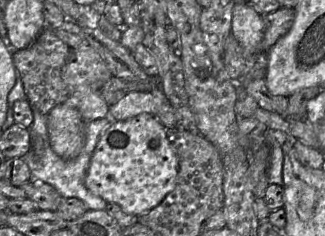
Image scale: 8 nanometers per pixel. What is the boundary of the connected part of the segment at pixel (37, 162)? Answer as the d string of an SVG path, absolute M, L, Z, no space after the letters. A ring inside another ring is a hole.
M37 110L32 111L34 120L29 128L32 148L28 154L21 157L30 169L30 181L33 184L46 183L53 186L63 198L80 199L86 204L88 210L106 211L108 202L89 191L84 184L84 178L100 135L109 125L111 125L109 120L107 118L101 118L86 122L85 142L82 151L76 158L64 160L51 148L46 115L38 112Z

